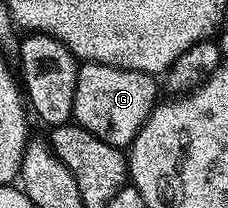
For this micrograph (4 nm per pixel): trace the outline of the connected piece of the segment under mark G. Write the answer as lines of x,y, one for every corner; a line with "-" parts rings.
83,62
77,72
77,88
73,92
75,125
85,128
85,132
93,132
93,136
97,136
97,140
105,140
105,144
130,147
131,141
157,105
155,82
152,75
136,70

